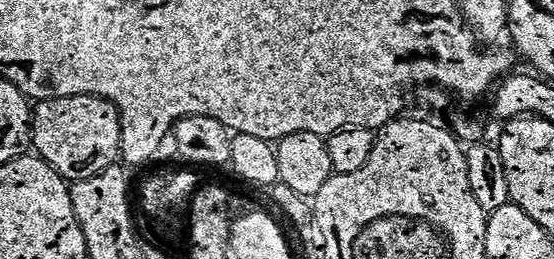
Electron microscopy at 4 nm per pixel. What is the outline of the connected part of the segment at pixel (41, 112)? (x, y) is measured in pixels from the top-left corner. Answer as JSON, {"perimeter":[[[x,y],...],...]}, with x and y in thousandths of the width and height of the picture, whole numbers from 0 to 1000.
{"perimeter":[[[99,371],[72,398],[60,417],[58,568],[116,695],[155,695],[220,614],[218,444],[202,386],[186,371]]]}

